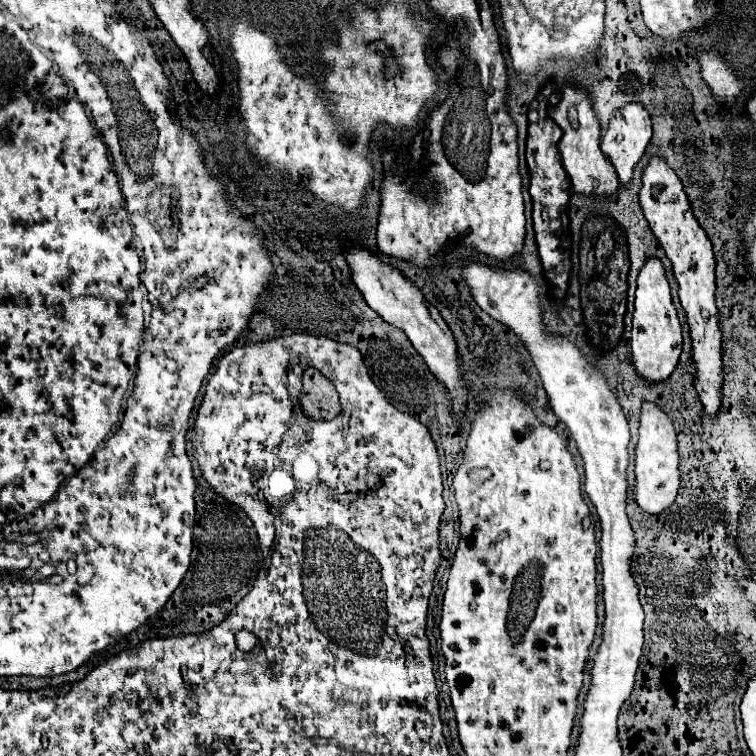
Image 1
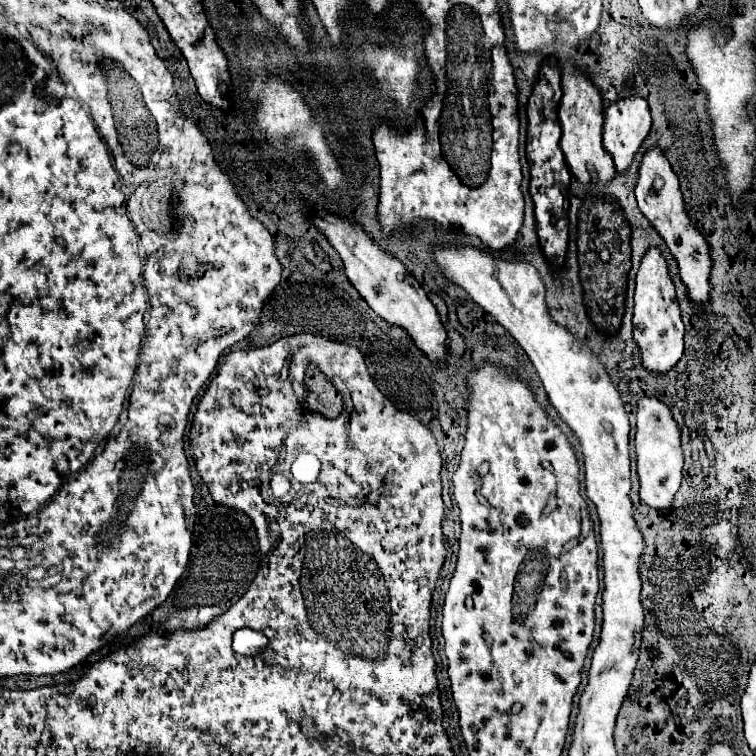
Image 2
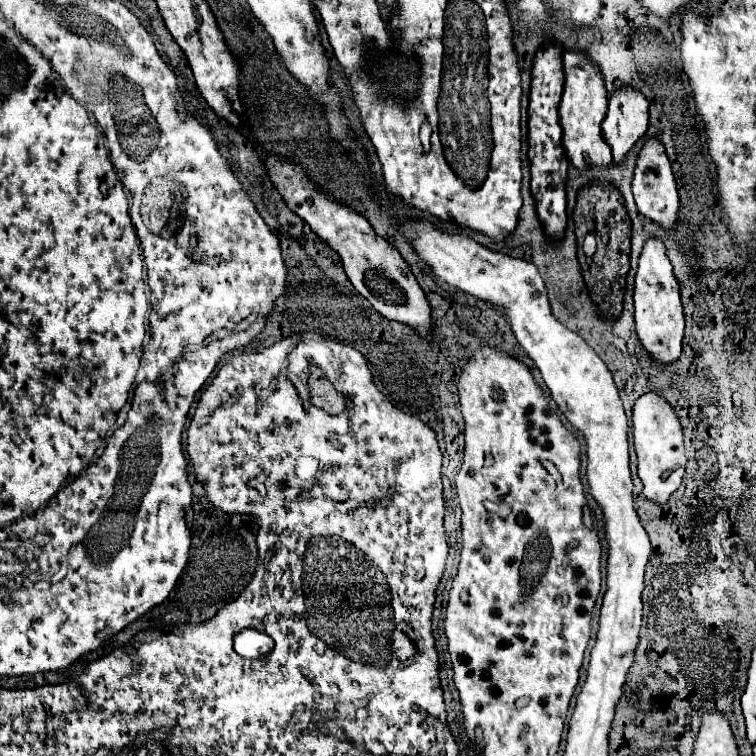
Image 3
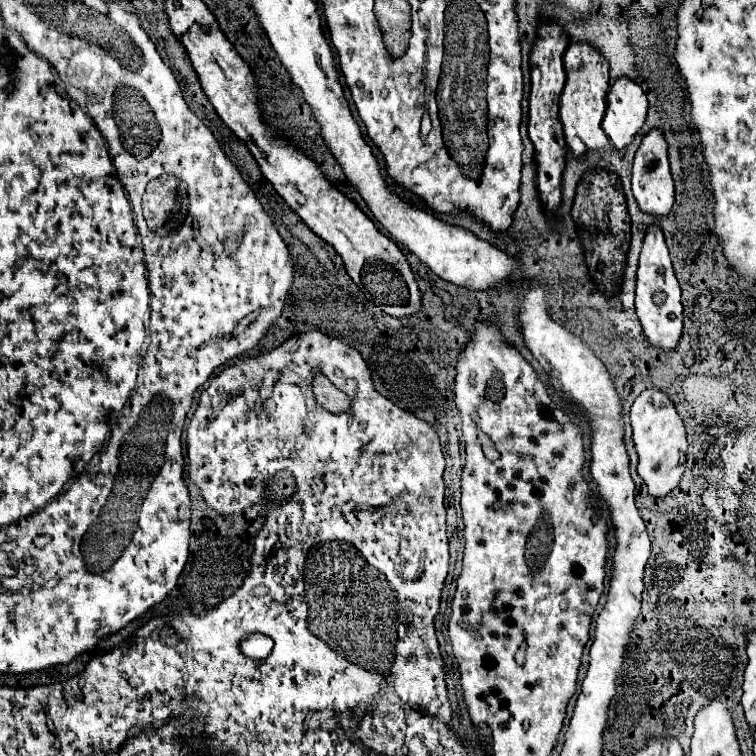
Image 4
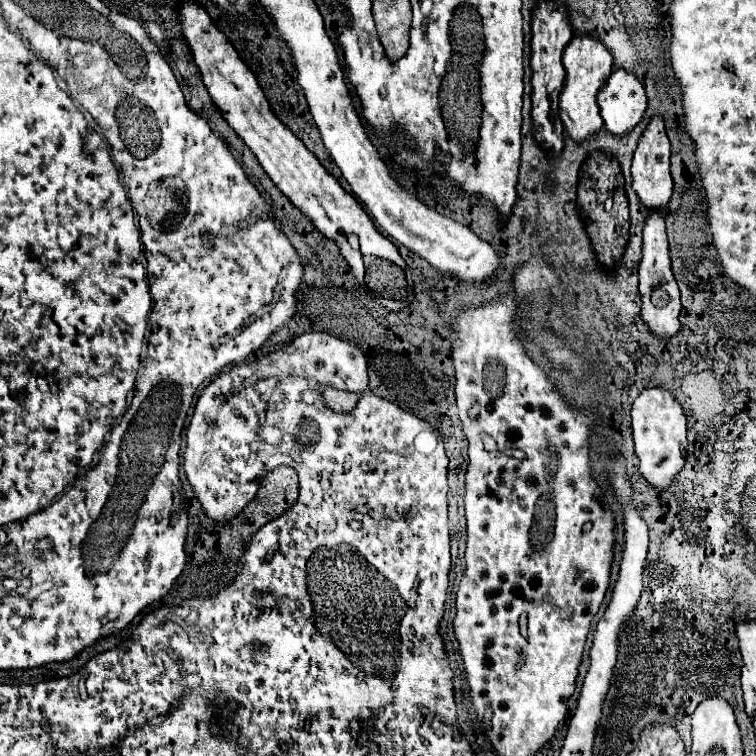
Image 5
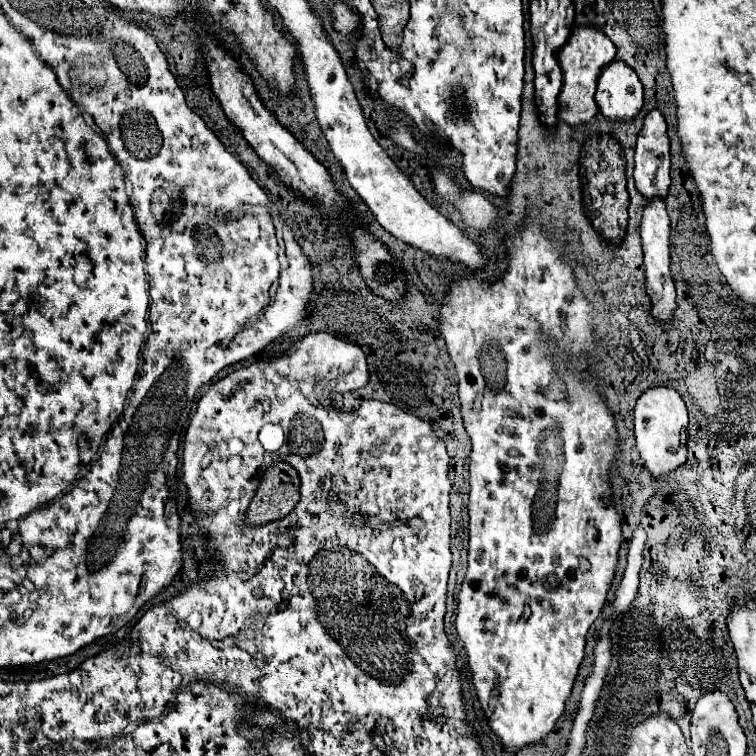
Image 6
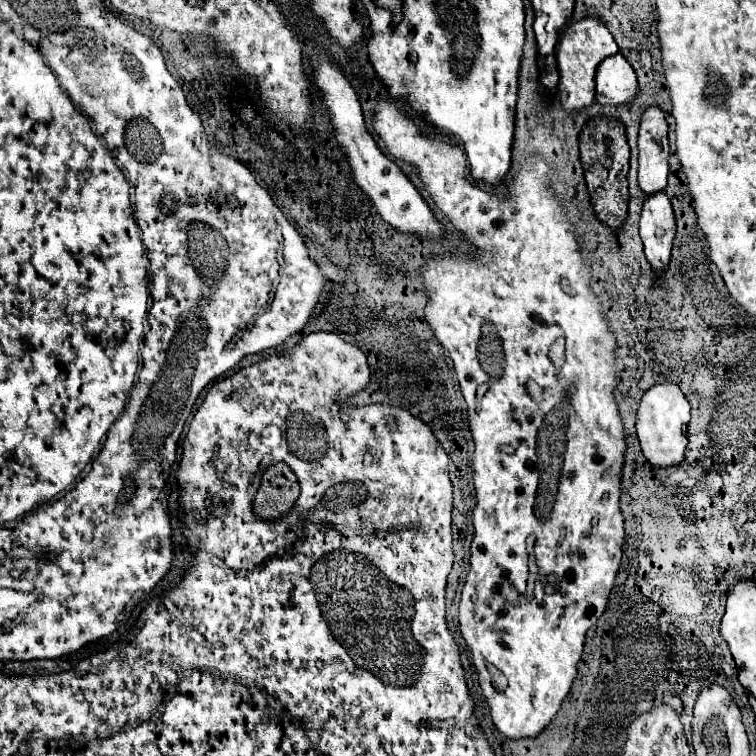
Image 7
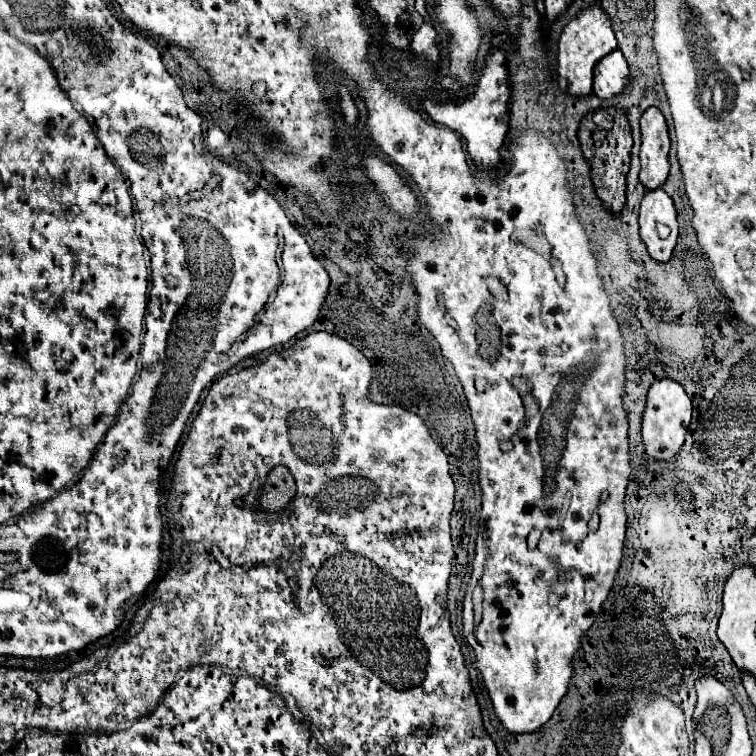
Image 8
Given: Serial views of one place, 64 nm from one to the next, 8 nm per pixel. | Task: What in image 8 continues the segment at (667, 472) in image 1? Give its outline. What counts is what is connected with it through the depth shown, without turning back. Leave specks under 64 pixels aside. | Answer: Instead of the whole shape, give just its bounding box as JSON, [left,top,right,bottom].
[642,378,692,460]

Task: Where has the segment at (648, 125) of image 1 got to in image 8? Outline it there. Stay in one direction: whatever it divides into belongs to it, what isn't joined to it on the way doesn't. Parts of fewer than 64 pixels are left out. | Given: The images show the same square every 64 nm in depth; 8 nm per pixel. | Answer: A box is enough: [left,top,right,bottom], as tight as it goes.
[594,50,630,100]

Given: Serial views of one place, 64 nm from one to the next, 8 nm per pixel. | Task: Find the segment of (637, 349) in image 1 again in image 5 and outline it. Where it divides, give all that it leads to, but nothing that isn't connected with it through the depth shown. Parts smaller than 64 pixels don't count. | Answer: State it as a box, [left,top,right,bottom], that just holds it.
[640,210,680,338]

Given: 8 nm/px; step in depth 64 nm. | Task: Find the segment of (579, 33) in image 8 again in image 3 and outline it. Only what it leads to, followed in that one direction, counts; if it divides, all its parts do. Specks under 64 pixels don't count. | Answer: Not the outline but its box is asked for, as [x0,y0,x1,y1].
[558,50,612,170]

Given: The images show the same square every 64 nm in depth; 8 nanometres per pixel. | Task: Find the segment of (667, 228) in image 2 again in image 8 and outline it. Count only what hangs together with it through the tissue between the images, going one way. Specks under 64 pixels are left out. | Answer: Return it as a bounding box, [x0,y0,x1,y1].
[640,108,668,188]

